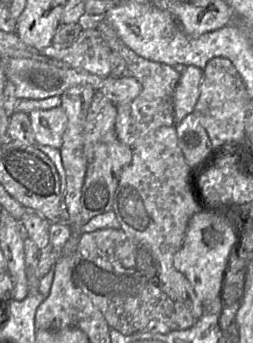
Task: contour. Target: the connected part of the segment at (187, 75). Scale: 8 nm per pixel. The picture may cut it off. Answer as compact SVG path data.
M187 66L174 91L174 117L176 124L188 114L193 113L200 96L203 70L196 66Z

